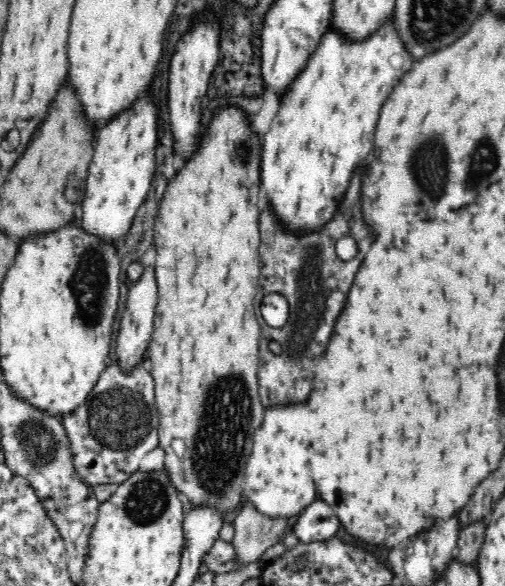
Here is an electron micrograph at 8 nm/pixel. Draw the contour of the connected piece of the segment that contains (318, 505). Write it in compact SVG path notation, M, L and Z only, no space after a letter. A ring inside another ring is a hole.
M315 498L291 525L291 530L295 531L301 542L329 540L339 528L341 520L335 518L331 506L321 498Z

